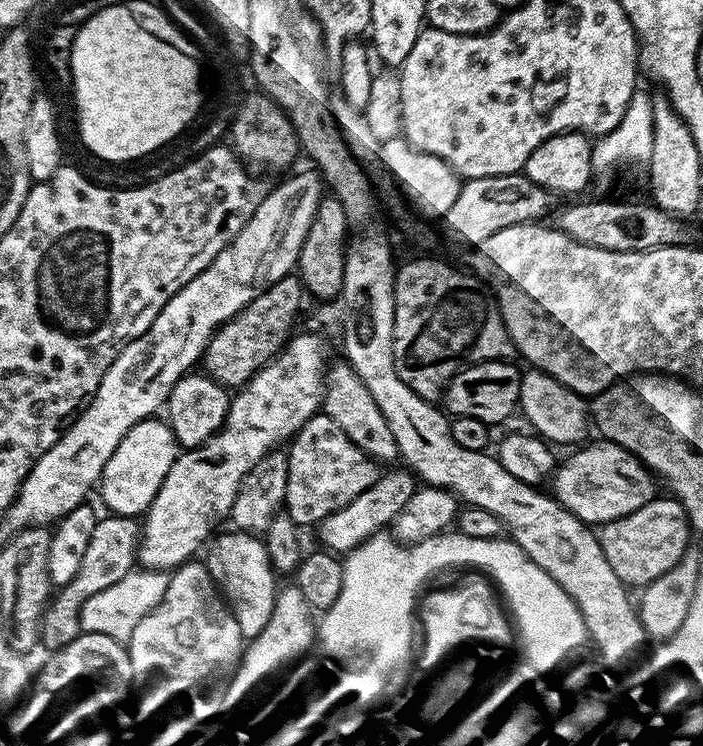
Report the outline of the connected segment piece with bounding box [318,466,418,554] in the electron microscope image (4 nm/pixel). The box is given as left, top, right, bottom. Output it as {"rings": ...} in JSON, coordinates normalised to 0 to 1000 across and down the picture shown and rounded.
{"rings":[[[568,625],[559,633],[548,631],[504,673],[498,673],[486,684],[469,689],[461,697],[455,698],[452,712],[455,712],[455,724],[462,736],[474,743],[494,743],[501,740],[516,724],[548,712],[546,708],[562,698],[563,692],[583,673],[583,668],[592,661],[595,643],[579,626]]]}

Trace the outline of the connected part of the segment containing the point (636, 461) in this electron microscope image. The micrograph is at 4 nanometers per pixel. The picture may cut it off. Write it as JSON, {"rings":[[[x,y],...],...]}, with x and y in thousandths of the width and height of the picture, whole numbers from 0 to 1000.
{"rings":[[[855,588],[853,595],[832,594],[821,599],[814,613],[798,625],[785,643],[784,658],[805,684],[815,686],[822,696],[838,705],[858,705],[885,694],[890,689],[902,689],[913,678],[919,678],[927,670],[935,669],[935,639],[917,626],[915,618],[893,606],[885,597],[871,594],[869,590]]]}

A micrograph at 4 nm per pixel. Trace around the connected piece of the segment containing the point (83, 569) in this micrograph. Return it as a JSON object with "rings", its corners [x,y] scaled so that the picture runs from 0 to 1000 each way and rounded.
{"rings":[[[154,689],[149,697],[148,693],[138,696],[128,732],[122,732],[122,743],[117,743],[117,759],[111,759],[111,769],[105,769],[100,780],[84,784],[63,818],[57,831],[61,867],[68,867],[68,871],[91,869],[104,855],[115,851],[114,815],[122,802],[139,796],[139,791],[151,791],[151,786],[162,786],[168,775],[179,775],[179,769],[189,765],[196,751],[201,712],[201,704],[186,692]]]}

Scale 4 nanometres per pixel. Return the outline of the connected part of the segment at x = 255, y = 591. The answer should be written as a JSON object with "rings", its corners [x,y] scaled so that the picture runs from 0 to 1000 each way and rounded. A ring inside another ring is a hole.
{"rings":[[[340,710],[323,712],[313,720],[309,717],[294,731],[293,755],[302,777],[319,800],[320,811],[333,823],[333,834],[339,834],[339,845],[347,851],[349,859],[354,859],[373,850],[373,845],[378,845],[378,834],[384,834],[395,792],[395,769],[387,763],[381,731],[368,717]]]}

